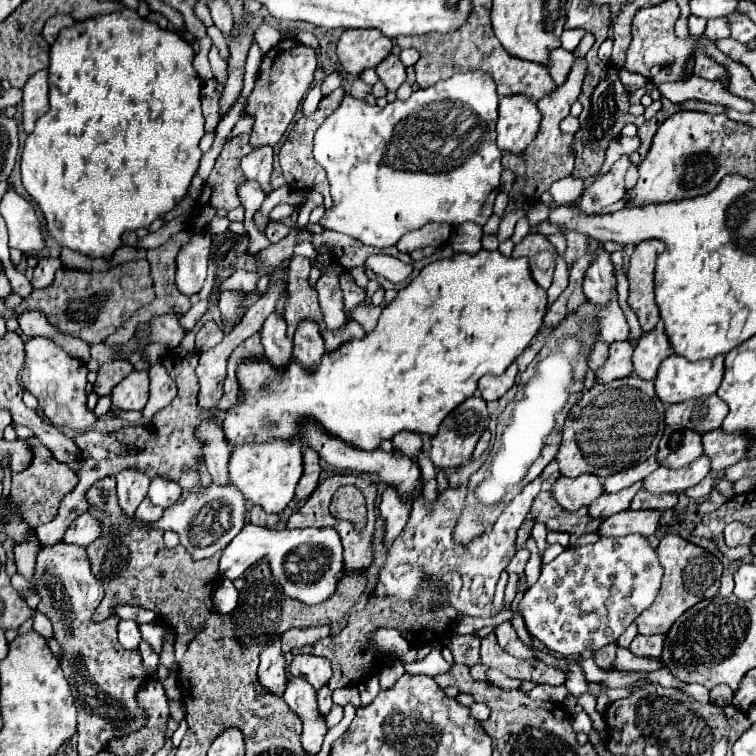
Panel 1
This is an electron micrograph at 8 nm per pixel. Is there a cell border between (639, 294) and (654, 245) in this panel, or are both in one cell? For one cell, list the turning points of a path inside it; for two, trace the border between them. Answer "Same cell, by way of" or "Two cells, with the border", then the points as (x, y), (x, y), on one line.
Same cell, by way of (637, 268)

